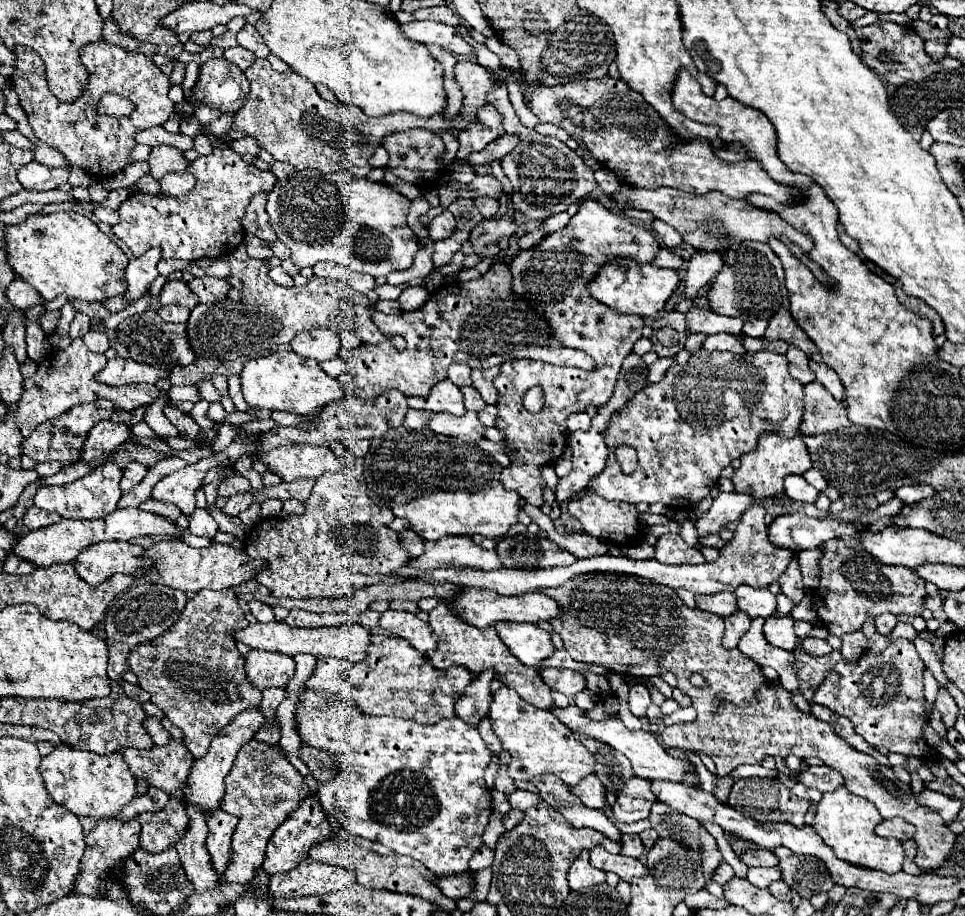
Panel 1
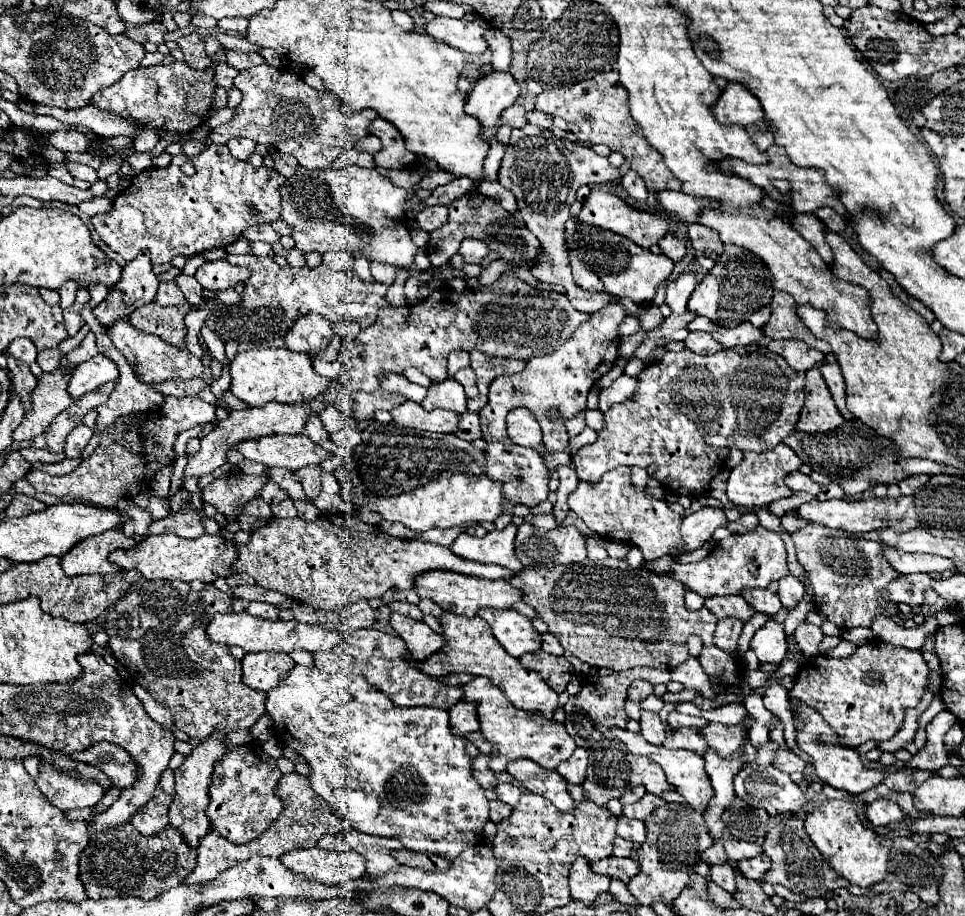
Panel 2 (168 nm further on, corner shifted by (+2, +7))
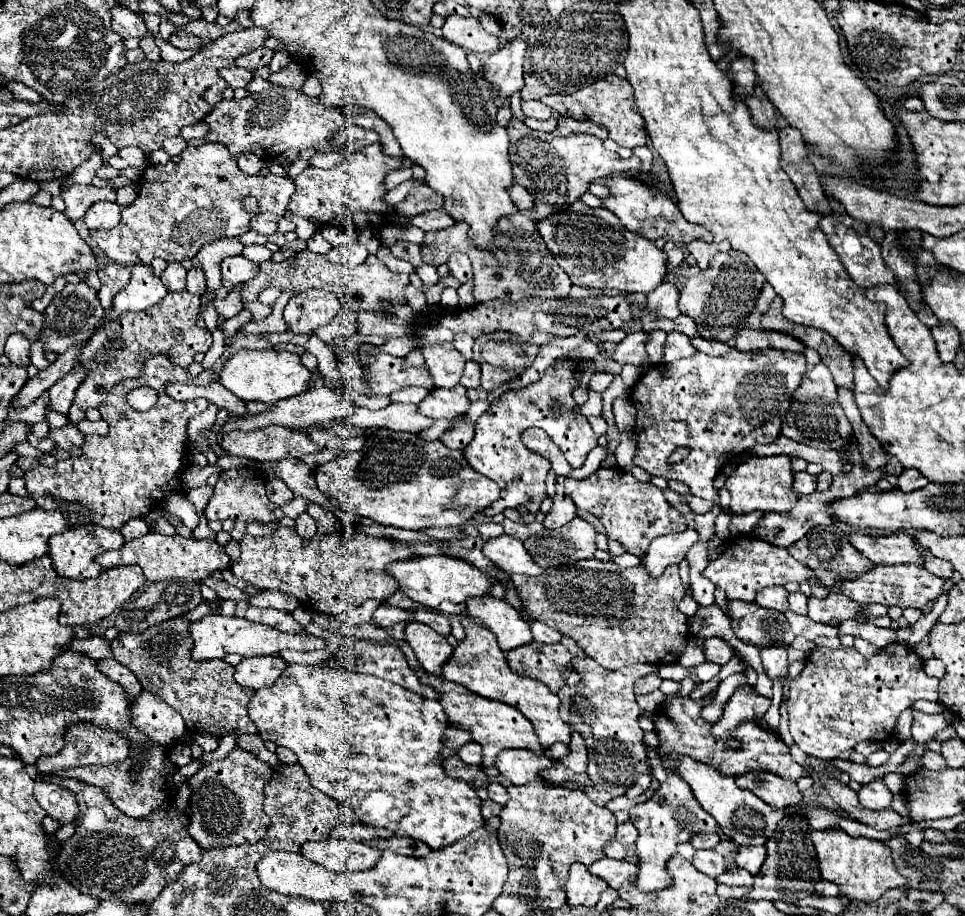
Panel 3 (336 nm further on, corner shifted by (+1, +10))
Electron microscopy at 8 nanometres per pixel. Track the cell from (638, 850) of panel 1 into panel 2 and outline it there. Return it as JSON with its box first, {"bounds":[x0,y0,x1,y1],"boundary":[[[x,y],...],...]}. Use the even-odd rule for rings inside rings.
{"bounds":[613,837,633,857],"boundary":[[[617,837],[613,841],[613,855],[615,857],[629,857],[631,853],[633,853],[633,843],[631,841],[621,839],[621,837]]]}

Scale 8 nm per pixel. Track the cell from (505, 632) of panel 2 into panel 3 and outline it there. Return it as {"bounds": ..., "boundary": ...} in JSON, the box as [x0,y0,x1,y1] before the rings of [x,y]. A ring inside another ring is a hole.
{"bounds":[468,596,532,652],"boundary":[[[480,596],[468,600],[468,616],[472,616],[480,626],[492,630],[498,638],[498,646],[510,652],[526,642],[532,642],[530,622],[520,616],[514,606],[492,596]]]}

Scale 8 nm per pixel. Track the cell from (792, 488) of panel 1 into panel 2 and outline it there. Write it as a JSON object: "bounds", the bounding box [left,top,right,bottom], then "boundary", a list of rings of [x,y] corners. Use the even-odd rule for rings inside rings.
{"bounds":[785,471,819,495],"boundary":[[[799,471],[791,473],[785,477],[785,483],[791,491],[805,491],[805,493],[811,493],[811,495],[817,495],[819,493],[819,485],[809,477],[809,475],[803,475]]]}

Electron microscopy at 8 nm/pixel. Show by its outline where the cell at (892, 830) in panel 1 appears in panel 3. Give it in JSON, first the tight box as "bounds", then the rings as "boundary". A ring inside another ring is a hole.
{"bounds":[858,780,892,810],"boundary":[[[876,780],[862,786],[862,790],[858,792],[858,800],[868,810],[884,810],[892,804],[892,792],[886,788],[882,780]]]}

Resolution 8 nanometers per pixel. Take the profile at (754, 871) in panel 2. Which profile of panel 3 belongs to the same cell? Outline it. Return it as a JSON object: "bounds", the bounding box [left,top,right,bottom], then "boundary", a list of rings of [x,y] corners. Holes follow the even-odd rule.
{"bounds":[736,846,766,876],"boundary":[[[742,846],[736,856],[736,864],[748,870],[752,876],[760,872],[760,866],[766,858],[766,846]]]}

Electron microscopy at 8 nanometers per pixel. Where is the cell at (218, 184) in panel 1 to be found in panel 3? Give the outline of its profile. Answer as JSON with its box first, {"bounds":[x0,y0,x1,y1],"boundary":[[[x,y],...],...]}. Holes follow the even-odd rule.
{"bounds":[90,142,294,266],"boundary":[[[208,142],[200,148],[188,146],[180,156],[182,160],[178,164],[172,162],[164,166],[148,164],[136,180],[138,182],[136,200],[130,206],[120,208],[122,220],[118,222],[118,226],[110,230],[92,230],[90,234],[92,240],[106,252],[108,258],[126,266],[134,266],[136,262],[150,264],[154,258],[162,258],[166,262],[182,262],[184,258],[194,258],[204,244],[210,244],[220,238],[234,238],[250,230],[248,226],[254,214],[248,214],[240,206],[240,200],[246,196],[254,196],[258,200],[258,212],[274,212],[278,216],[284,216],[284,212],[288,210],[288,202],[294,194],[292,178],[274,174],[248,176],[238,168],[236,158],[228,152],[228,148],[218,142]]]}

